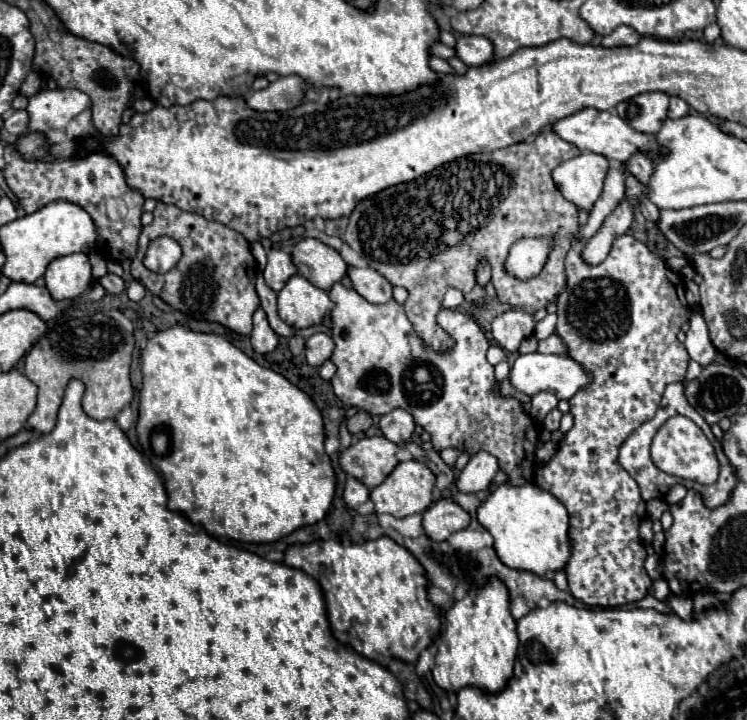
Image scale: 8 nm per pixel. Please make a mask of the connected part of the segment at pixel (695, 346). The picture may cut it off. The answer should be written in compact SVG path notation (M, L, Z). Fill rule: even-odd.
M695 311L689 319L689 331L687 331L687 339L685 339L685 349L689 353L689 357L693 361L697 361L701 367L705 367L707 363L711 363L717 355L709 333L707 333L707 325L705 319L699 311Z

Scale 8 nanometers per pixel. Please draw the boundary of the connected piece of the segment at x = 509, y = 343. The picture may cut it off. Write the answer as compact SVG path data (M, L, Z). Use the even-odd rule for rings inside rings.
M509 309L497 315L491 323L491 335L495 343L509 353L515 353L521 341L533 335L533 329L535 329L535 319L531 313L523 309Z

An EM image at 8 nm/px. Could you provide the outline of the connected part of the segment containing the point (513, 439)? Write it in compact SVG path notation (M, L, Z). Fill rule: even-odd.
M335 283L329 291L335 307L329 311L331 321L331 339L335 341L335 351L331 361L337 365L337 373L333 377L333 391L345 403L359 407L371 415L385 415L397 407L407 409L415 423L421 425L429 435L431 443L437 451L445 447L455 447L459 451L487 451L499 459L499 467L507 473L511 483L527 483L533 479L535 469L535 445L539 441L539 427L533 419L523 411L517 399L503 399L499 393L493 393L493 367L487 363L485 353L489 343L481 331L481 327L465 313L453 309L441 309L437 315L437 325L447 331L447 335L455 341L455 345L443 353L425 347L423 339L415 333L411 321L405 315L403 305L395 299L373 305L363 299L355 289L347 289L341 283Z

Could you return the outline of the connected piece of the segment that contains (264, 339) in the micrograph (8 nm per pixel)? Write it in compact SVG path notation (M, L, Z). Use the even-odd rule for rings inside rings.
M263 309L253 313L253 331L251 331L251 345L257 353L271 353L277 347L277 335L269 327L267 315Z

